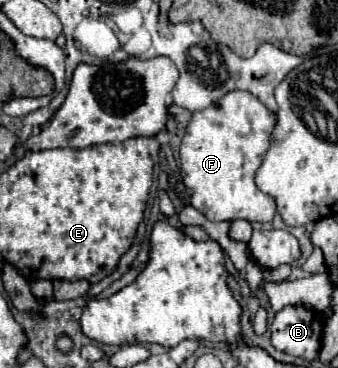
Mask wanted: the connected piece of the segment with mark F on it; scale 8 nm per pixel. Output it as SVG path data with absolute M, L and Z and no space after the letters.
M232 90L212 102L208 108L194 112L180 144L180 170L184 186L190 188L190 204L200 210L208 220L232 222L244 218L248 222L272 222L276 214L276 200L256 188L254 174L270 148L274 126L276 116L256 96L242 90Z

